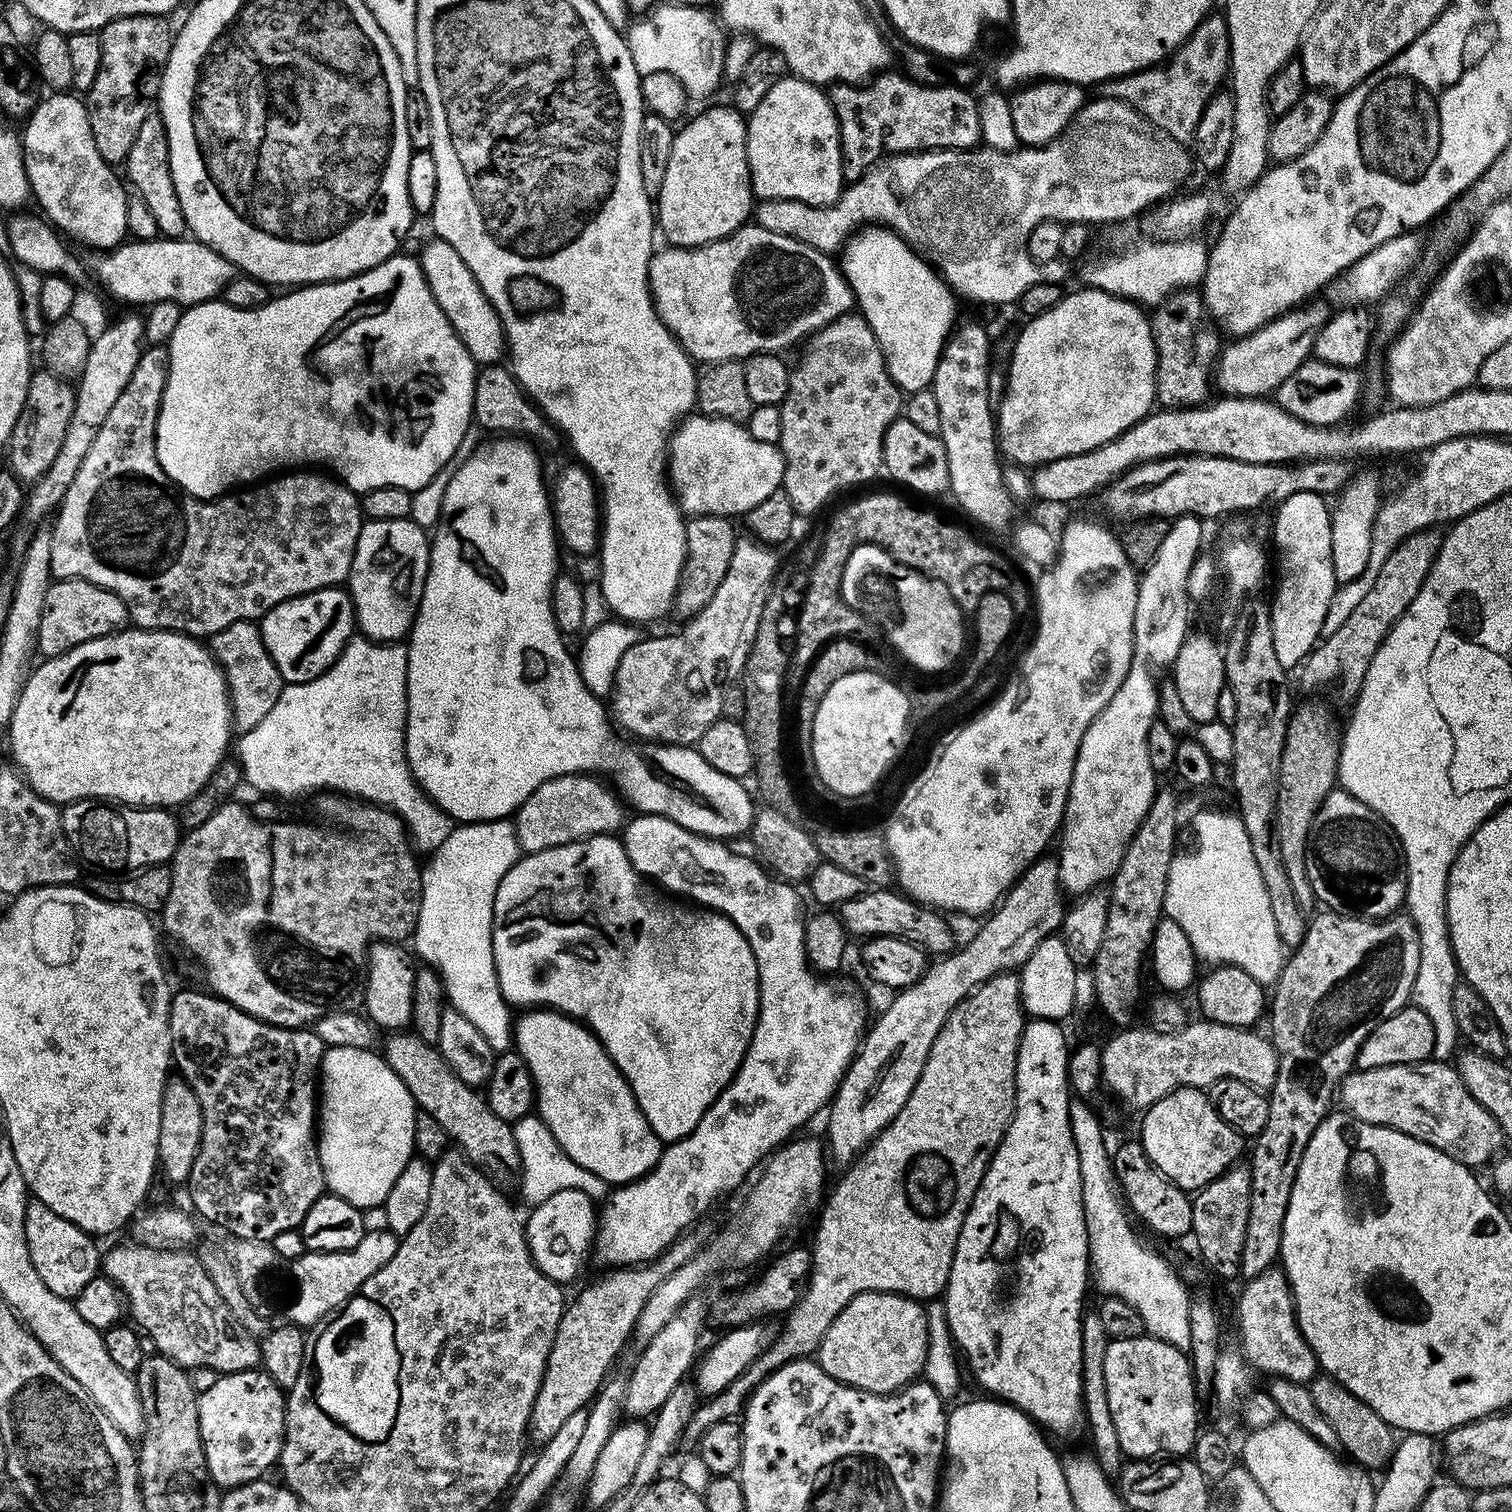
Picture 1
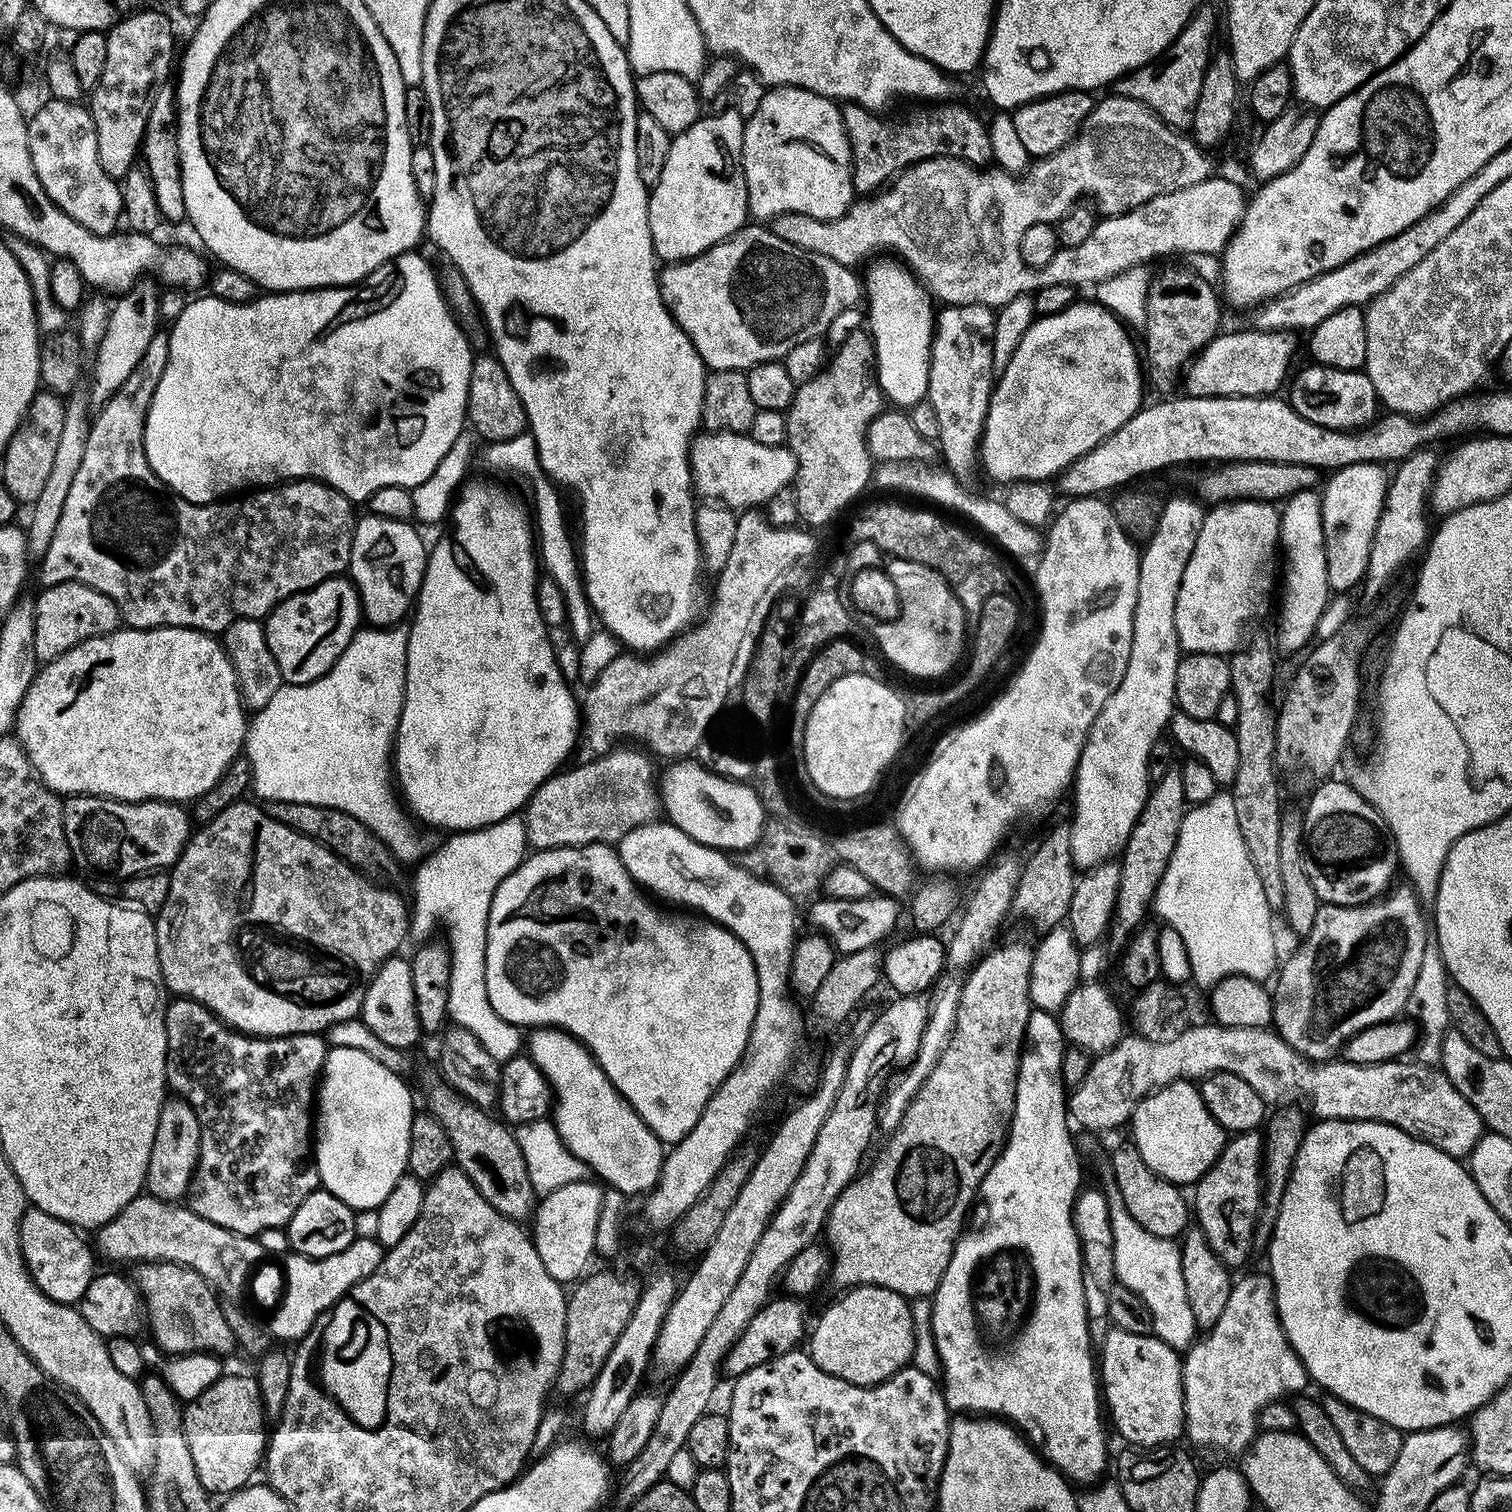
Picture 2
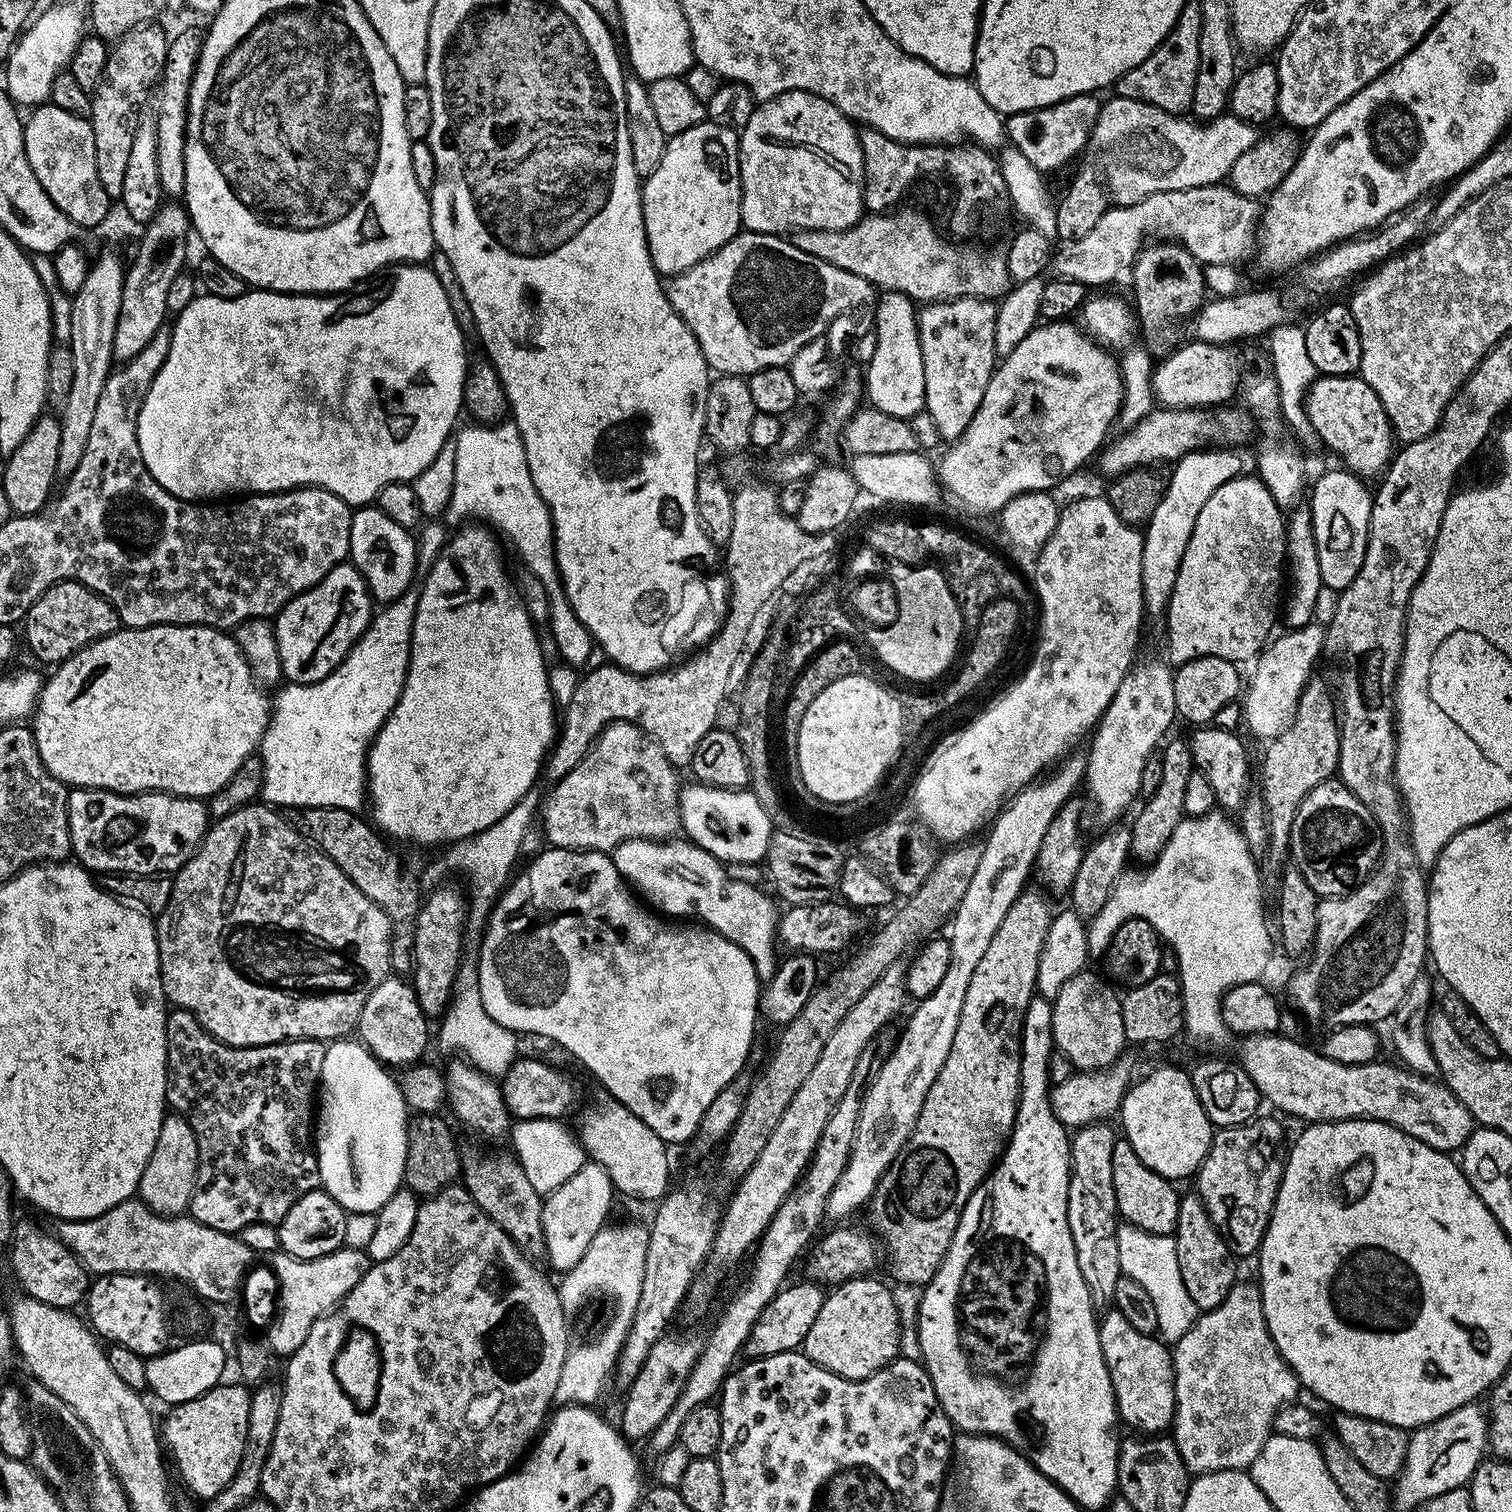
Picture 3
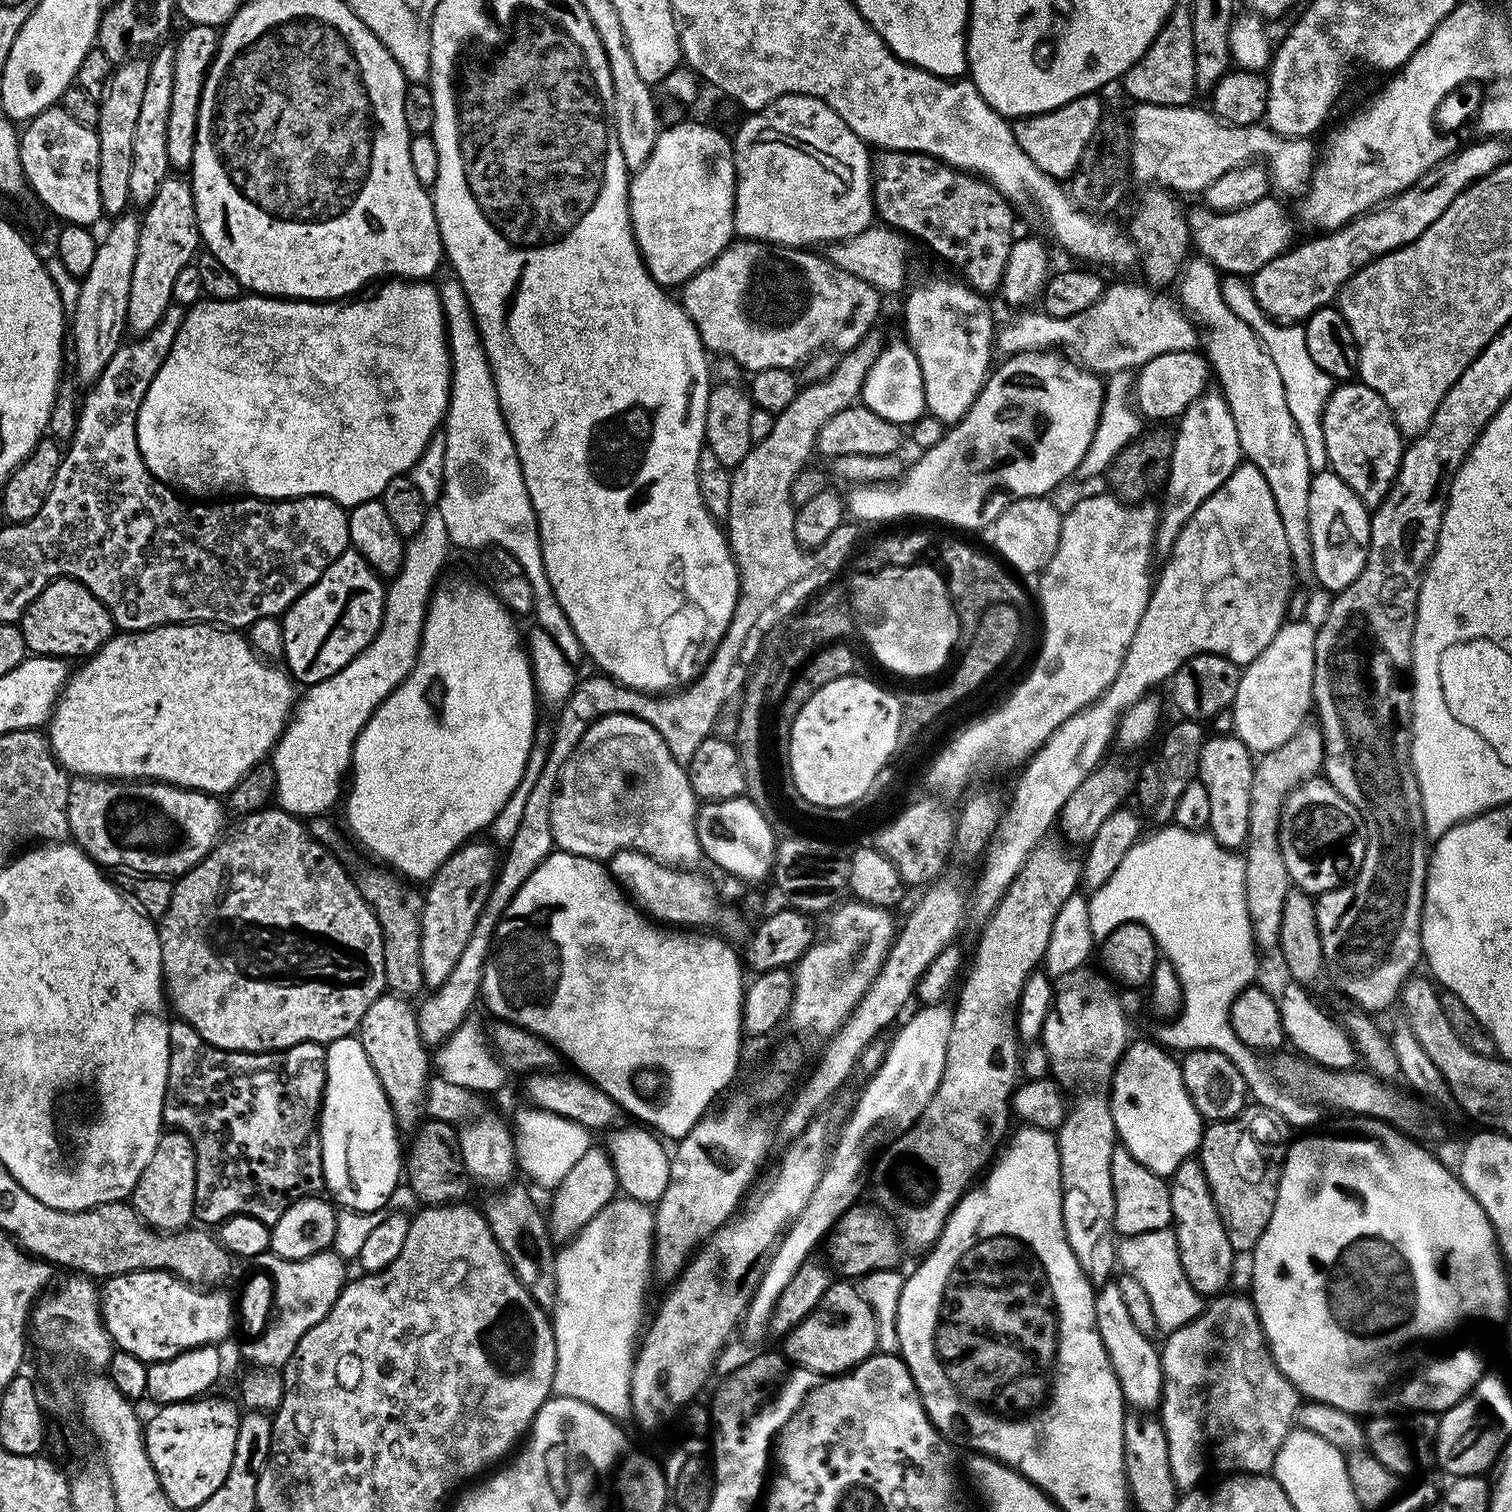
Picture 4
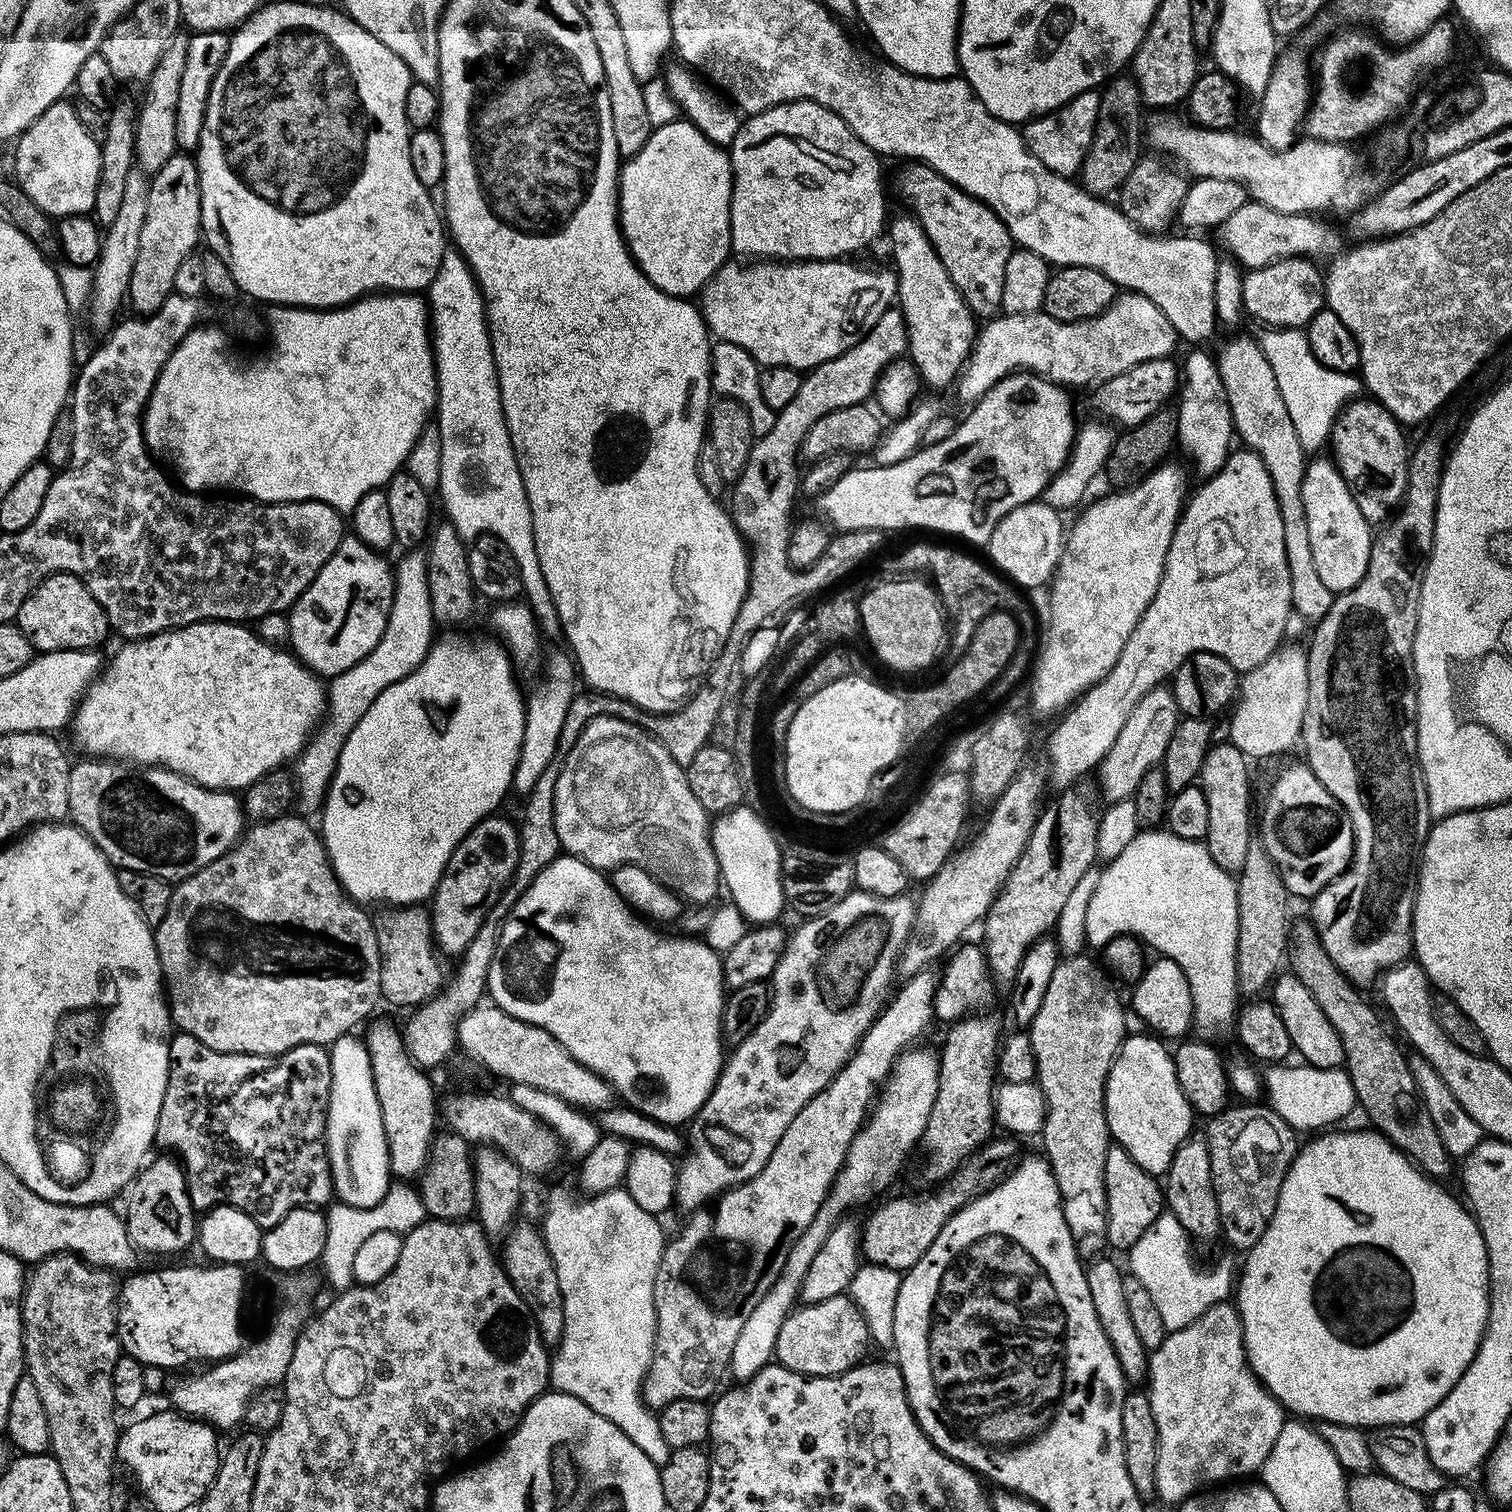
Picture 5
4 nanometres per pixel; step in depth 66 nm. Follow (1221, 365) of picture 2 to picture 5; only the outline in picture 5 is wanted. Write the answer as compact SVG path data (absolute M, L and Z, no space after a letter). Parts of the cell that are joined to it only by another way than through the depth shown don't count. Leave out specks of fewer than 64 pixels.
M1167 358L1142 362L1117 377L1110 378L1095 389L1092 404L1101 412L1101 417L1121 424L1121 429L1129 429L1146 422L1151 415L1169 403L1168 400L1177 395L1178 385L1182 380L1182 372L1175 359Z

